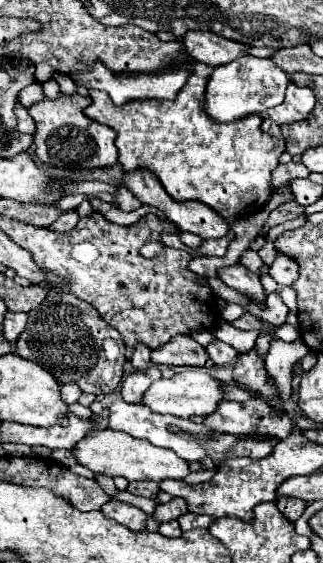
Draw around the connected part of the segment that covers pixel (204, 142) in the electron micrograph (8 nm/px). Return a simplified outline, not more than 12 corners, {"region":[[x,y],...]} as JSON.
{"region":[[214,68],[174,100],[84,114],[118,132],[124,170],[222,218],[262,210],[286,150],[258,114],[210,120]]}

